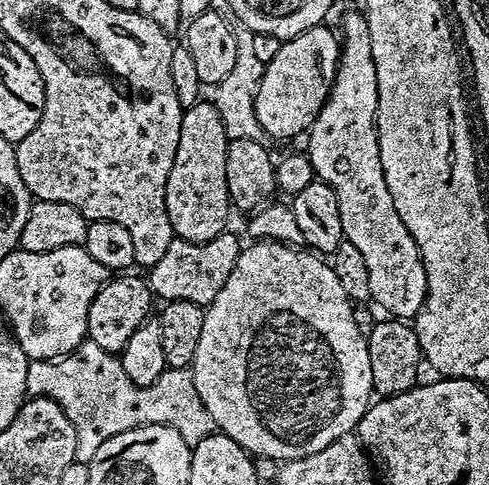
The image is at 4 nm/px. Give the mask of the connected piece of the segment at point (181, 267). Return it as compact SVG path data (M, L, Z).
M231 232L221 233L209 242L184 242L181 238L174 238L169 244L169 252L165 252L165 256L155 266L150 267L149 285L152 295L156 299L163 298L164 303L192 302L204 308L210 306L211 301L217 296L217 292L221 292L225 280L229 280L229 276L235 271L240 249L241 243L231 235Z

